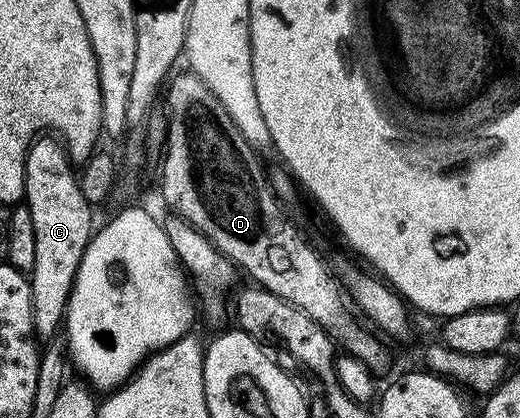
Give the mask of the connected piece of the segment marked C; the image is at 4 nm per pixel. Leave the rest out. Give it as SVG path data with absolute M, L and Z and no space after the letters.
M41 135L34 140L33 144L29 146L29 153L25 157L25 196L23 198L25 204L31 211L31 223L35 226L35 267L27 274L29 279L29 286L31 287L31 307L33 308L33 331L41 339L53 339L58 336L59 330L62 328L65 320L65 308L69 302L69 296L73 290L73 283L75 275L79 271L79 263L83 259L83 255L89 246L89 238L95 232L95 224L93 225L93 213L95 213L94 206L90 205L89 200L83 195L81 190L81 182L78 174L75 172L74 162L69 160L68 152L60 140L53 135Z

